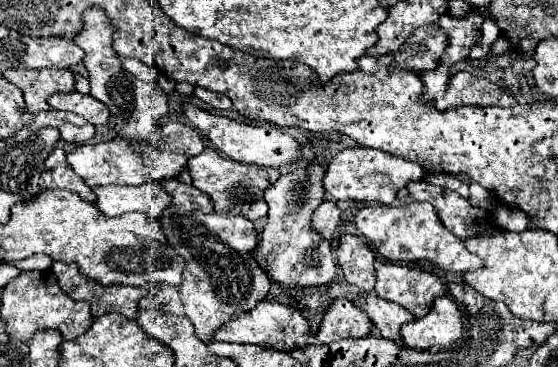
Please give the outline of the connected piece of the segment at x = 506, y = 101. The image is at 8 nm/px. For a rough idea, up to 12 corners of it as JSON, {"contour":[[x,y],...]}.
{"contour":[[458,71],[438,109],[460,105],[516,105],[488,79]]}

